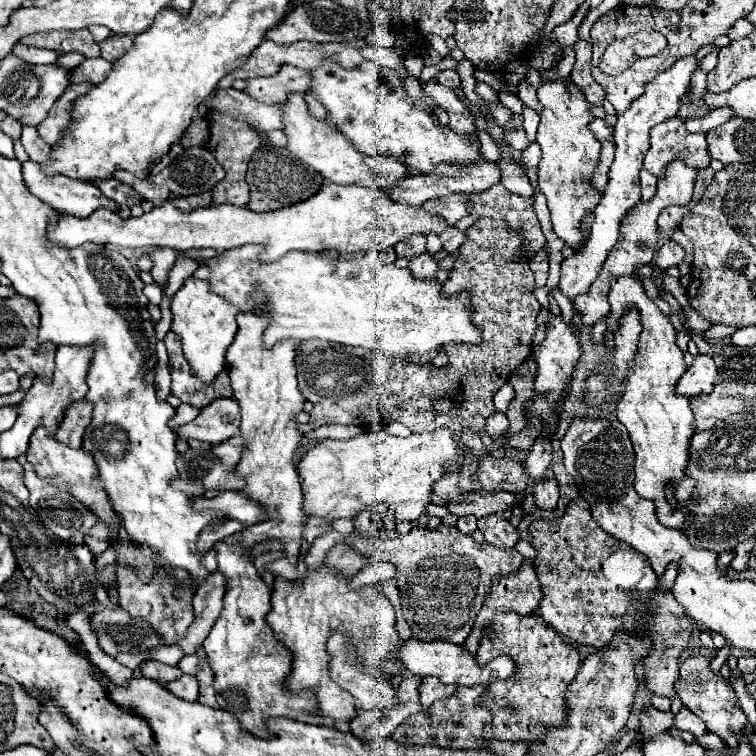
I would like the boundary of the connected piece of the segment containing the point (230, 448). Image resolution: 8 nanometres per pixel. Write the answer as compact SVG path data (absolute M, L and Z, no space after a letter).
M236 435L236 437L230 437L228 441L216 445L216 447L212 449L212 453L214 453L214 457L218 457L218 459L220 459L222 463L226 463L228 467L234 467L234 465L238 463L238 459L242 457L242 445L244 445L242 437Z

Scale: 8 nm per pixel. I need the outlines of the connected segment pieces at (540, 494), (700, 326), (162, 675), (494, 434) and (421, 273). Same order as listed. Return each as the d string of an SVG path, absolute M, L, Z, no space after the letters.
M542 479L532 485L532 495L536 501L536 507L544 511L554 511L558 503L558 483L556 479Z
M684 307L682 315L686 317L686 327L692 333L702 333L702 331L706 331L710 327L710 321L706 321L702 315L698 315L698 311L694 311L690 307Z
M144 661L140 665L140 671L144 677L150 677L162 685L168 685L170 681L174 681L182 675L182 671L178 667L168 667L168 665L162 665L158 661Z
M494 413L488 421L486 421L486 433L492 439L504 439L504 435L508 433L508 419L504 413Z
M422 253L422 255L414 257L414 259L410 259L408 267L410 267L412 277L418 279L418 281L432 279L436 275L436 271L438 271L438 263L432 259L430 253Z

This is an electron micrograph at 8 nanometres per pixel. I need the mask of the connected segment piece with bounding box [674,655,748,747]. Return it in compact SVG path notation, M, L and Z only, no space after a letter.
M686 655L680 661L680 677L674 685L676 693L680 695L684 707L688 707L694 715L698 715L710 733L716 733L718 737L722 737L724 743L728 743L730 747L738 745L740 733L744 729L744 725L748 723L746 713L740 707L740 701L730 685L728 677L722 677L720 673L714 673L710 669L710 661L702 655Z

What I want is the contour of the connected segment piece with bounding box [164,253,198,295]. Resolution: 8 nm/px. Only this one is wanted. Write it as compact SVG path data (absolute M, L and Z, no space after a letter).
M178 253L178 259L176 259L172 271L168 273L168 287L166 287L164 293L166 293L166 295L174 295L174 291L180 289L182 281L184 281L186 277L192 277L192 273L194 273L196 269L198 269L198 263L196 263L194 259L186 257L184 253Z

